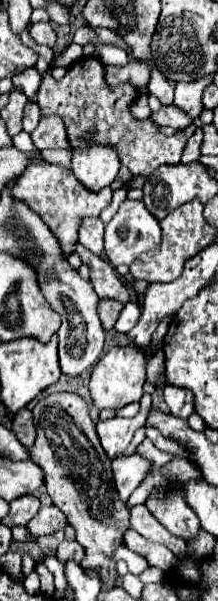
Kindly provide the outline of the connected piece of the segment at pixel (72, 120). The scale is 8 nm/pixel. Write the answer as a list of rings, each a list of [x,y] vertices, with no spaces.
[[[93,56],[75,62],[67,70],[63,80],[55,80],[51,72],[45,72],[41,88],[37,92],[37,104],[41,108],[41,114],[55,114],[63,118],[71,148],[109,144],[117,150],[121,164],[127,166],[133,176],[147,178],[161,164],[177,164],[181,160],[185,142],[195,132],[195,126],[191,124],[173,136],[165,136],[149,118],[137,120],[131,116],[127,106],[135,98],[137,90],[131,84],[119,84],[115,88],[107,86],[103,82],[103,64]]]

